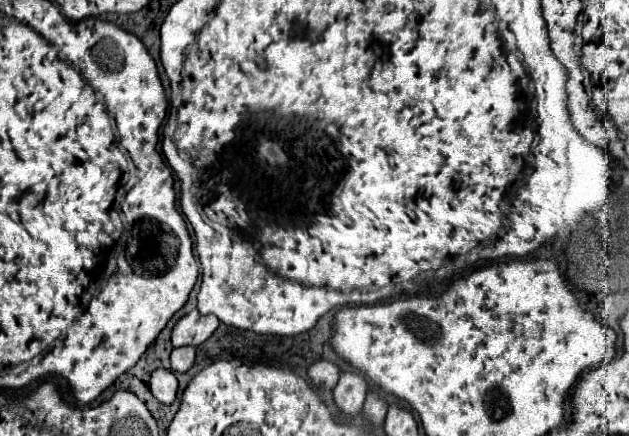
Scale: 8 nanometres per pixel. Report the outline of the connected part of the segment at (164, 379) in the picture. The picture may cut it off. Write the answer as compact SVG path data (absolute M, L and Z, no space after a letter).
M156 368L150 376L150 390L154 394L154 398L162 404L172 404L176 398L176 390L178 390L178 380L170 370L164 368Z

